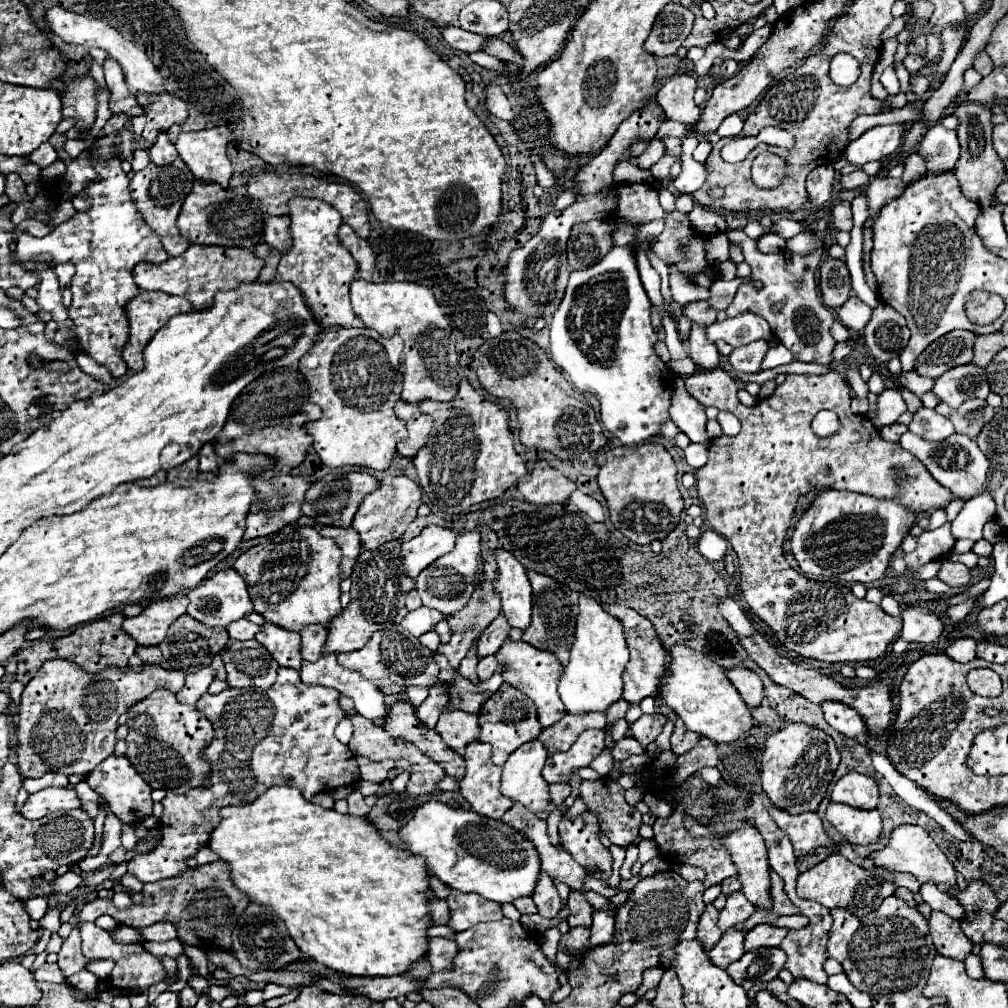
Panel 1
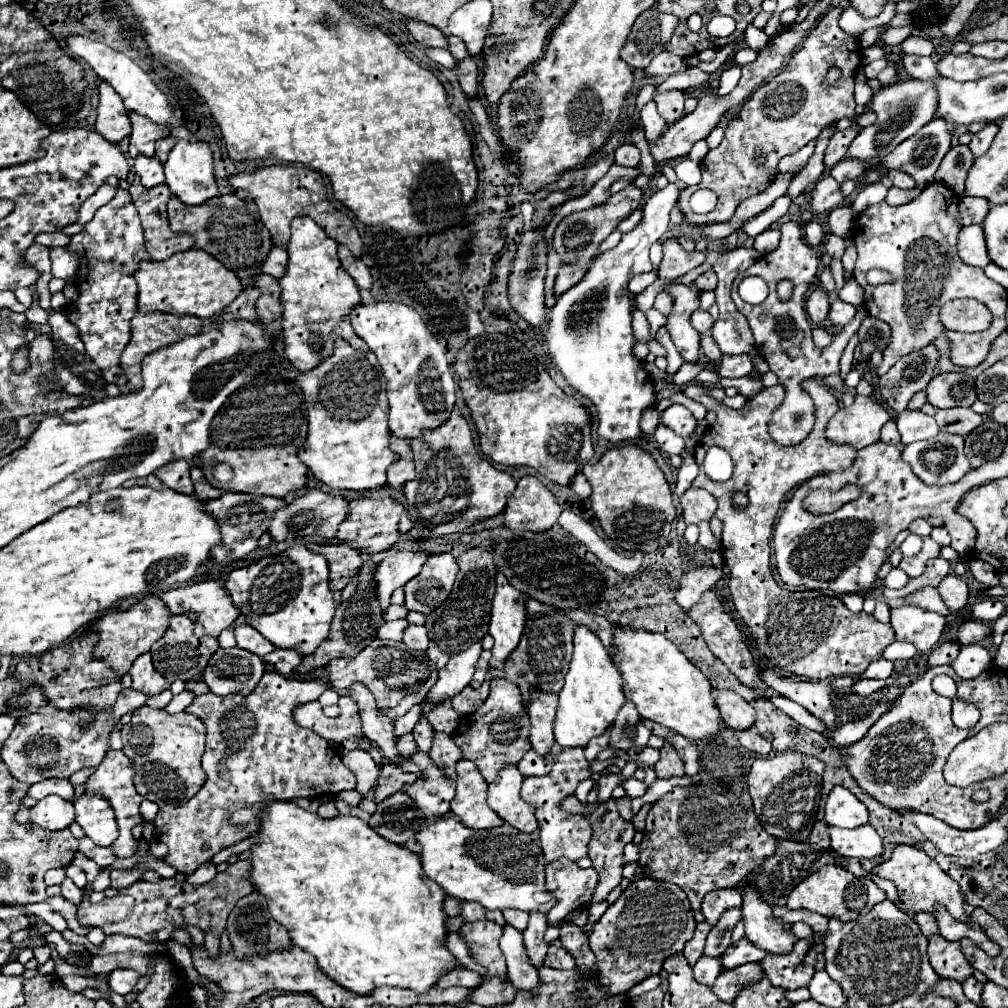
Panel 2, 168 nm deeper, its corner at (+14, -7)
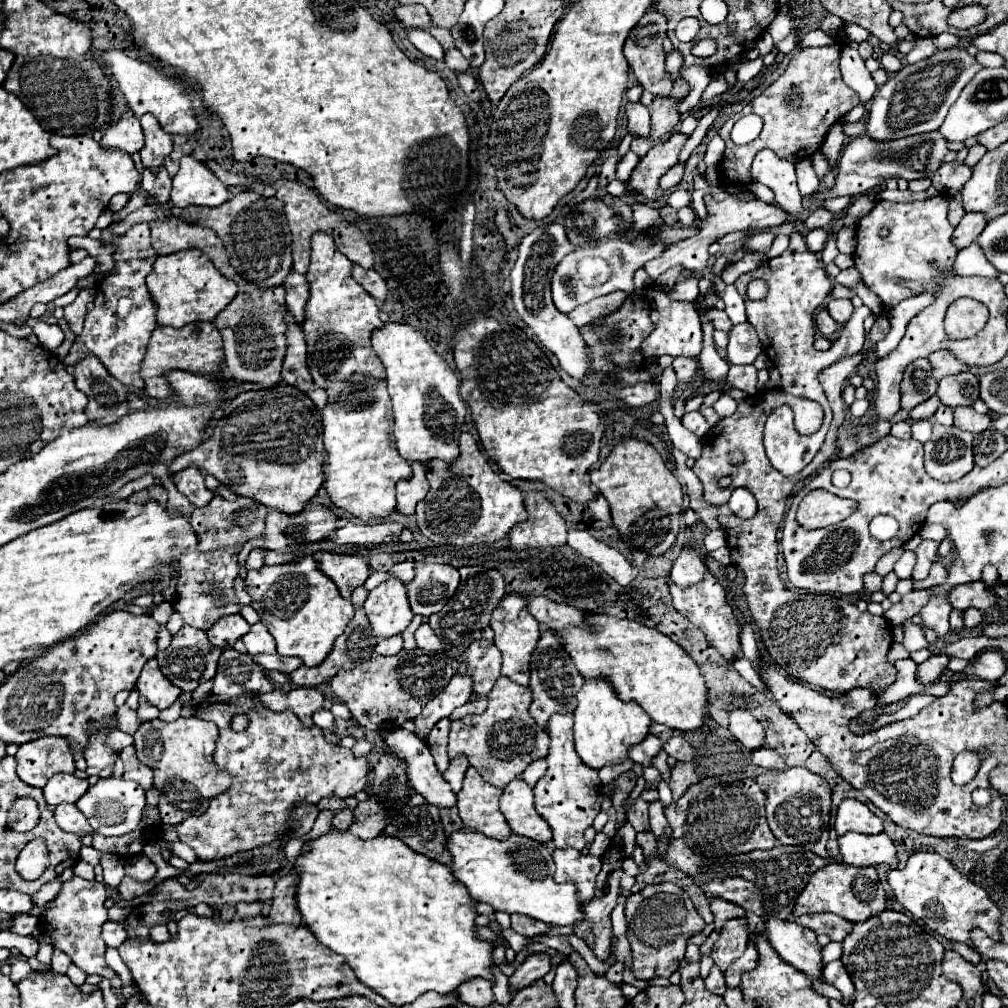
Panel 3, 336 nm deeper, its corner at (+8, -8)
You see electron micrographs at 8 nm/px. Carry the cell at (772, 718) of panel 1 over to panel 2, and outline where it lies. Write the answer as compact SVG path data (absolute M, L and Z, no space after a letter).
M754 728L738 732L738 740L740 740L740 744L742 744L746 750L750 750L750 752L754 752L754 754L768 756L768 754L772 752L772 746L770 746L764 738L760 738Z

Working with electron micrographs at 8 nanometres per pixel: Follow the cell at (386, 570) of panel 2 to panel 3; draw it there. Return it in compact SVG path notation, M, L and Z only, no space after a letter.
M394 575L368 593L364 611L370 619L372 633L380 639L402 633L414 615L408 605L406 585Z

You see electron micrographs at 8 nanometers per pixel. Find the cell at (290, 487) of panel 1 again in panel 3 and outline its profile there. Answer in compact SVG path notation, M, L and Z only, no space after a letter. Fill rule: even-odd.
M216 495L206 507L196 507L190 515L192 529L196 531L200 543L196 551L186 551L180 557L180 577L178 577L178 601L176 611L184 619L186 625L192 625L196 629L208 631L218 617L240 613L238 599L234 597L232 585L238 571L236 557L242 551L242 545L250 537L256 537L264 533L264 521L266 521L268 509L264 505L258 505L258 501L248 497L236 497L234 501L226 501L220 495ZM206 591L218 591L220 594L208 594ZM218 601L224 601L224 606L216 606Z

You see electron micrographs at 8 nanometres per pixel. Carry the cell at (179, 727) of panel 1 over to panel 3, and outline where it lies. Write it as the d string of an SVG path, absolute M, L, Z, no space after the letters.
M180 717L172 723L162 719L144 721L134 733L138 759L154 771L154 787L160 791L162 823L178 825L190 815L200 815L208 807L208 799L230 787L230 777L220 771L212 759L218 741L218 727L198 717Z

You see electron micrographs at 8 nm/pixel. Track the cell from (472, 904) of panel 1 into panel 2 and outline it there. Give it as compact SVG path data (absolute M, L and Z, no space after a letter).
M462 902L462 918L464 922L476 922L476 920L482 920L486 914L484 908L480 908L480 904L468 904L468 902Z

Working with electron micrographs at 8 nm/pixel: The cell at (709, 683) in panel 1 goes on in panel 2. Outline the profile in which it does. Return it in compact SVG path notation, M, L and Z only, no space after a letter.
M616 626L614 634L612 634L612 646L616 648L614 662L618 664L618 668L622 672L622 680L624 680L622 692L636 706L636 710L640 712L640 716L644 720L652 720L660 726L666 726L690 740L708 738L708 736L718 734L722 724L720 724L718 708L712 700L712 688L710 688L708 678L694 664L690 664L690 660L664 634L652 634L648 630Z

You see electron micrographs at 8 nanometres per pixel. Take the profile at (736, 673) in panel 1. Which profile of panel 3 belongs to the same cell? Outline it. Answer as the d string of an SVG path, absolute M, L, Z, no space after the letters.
M732 709L730 711L730 725L728 725L728 729L732 731L732 735L748 751L754 751L754 749L764 745L764 727L746 709Z

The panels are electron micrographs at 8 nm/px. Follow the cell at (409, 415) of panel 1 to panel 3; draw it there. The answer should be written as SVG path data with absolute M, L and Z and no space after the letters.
M412 461L412 477L410 479L402 479L396 485L396 499L398 499L398 511L412 515L414 507L418 501L422 501L430 489L428 481L426 481L426 469L422 463Z

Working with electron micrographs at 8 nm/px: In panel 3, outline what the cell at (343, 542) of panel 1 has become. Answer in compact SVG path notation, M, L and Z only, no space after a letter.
M318 551L314 559L318 561L320 569L336 583L344 599L350 599L350 593L358 585L364 585L364 581L370 575L370 567L360 555L344 555L344 553L340 555L340 553Z

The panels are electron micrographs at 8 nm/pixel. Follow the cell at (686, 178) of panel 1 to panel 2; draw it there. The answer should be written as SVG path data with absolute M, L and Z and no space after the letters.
M668 184L664 190L654 192L642 206L642 220L638 226L630 232L626 232L620 240L620 244L614 250L604 252L598 256L576 288L570 288L556 300L556 306L550 310L550 322L546 324L546 346L550 350L550 358L554 368L566 378L566 382L578 390L582 396L590 398L598 410L600 424L598 434L600 438L606 438L614 444L620 444L624 440L634 440L640 436L640 416L646 406L654 402L654 388L650 384L650 376L644 372L642 362L632 354L632 346L636 344L632 334L632 310L628 310L628 282L632 276L654 270L649 258L649 249L657 242L666 230L668 230L668 216L670 210L678 202L678 188L674 184Z

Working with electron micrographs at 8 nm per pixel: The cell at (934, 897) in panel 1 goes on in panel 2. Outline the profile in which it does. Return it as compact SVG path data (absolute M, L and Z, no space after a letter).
M940 908L940 912L934 916L938 926L940 926L940 934L948 940L948 942L960 942L962 938L970 938L976 946L980 946L988 956L998 956L1000 954L1000 946L994 944L978 926L972 926L970 922L964 924L956 918L952 918L948 912L944 912L944 908Z

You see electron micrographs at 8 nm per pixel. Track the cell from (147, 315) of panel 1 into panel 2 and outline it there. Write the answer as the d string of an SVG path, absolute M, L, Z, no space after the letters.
M138 312L134 318L132 318L132 340L130 344L126 346L126 350L122 352L122 370L124 374L128 376L130 384L136 386L136 388L142 388L142 376L140 376L140 364L144 360L144 356L156 352L158 348L164 348L164 346L170 346L174 344L176 340L182 340L184 336L196 336L196 334L202 334L208 330L212 322L210 320L202 320L202 318L196 318L196 316L172 316L172 314L158 314L158 312L150 312L150 314L142 314Z

